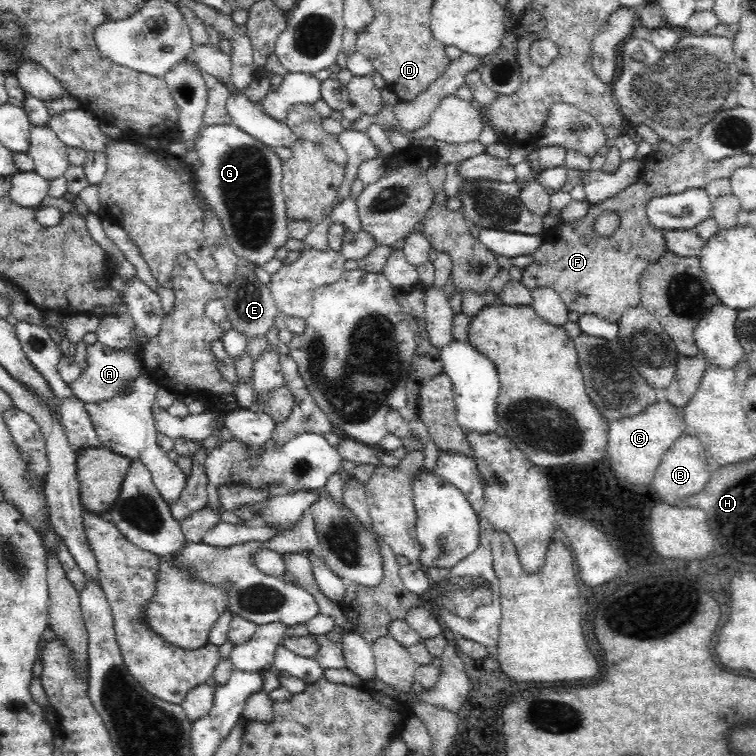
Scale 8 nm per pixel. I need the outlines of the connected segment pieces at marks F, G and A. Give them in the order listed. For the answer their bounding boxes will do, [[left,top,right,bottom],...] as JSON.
[[521,137,752,324],[194,124,289,266],[68,341,146,404]]

